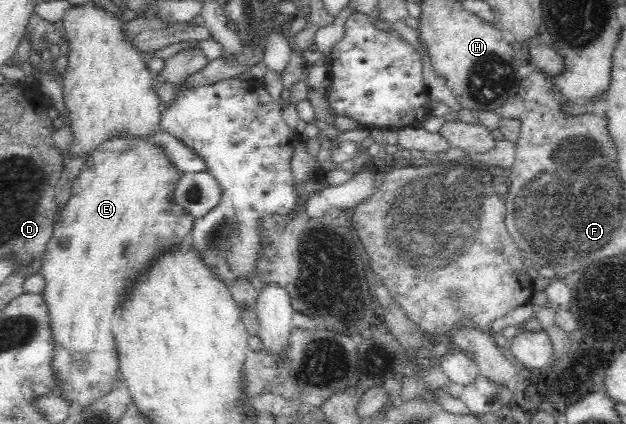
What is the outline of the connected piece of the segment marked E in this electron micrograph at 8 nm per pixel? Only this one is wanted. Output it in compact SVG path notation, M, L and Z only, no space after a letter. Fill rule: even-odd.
M115 133L109 140L103 141L103 144L100 144L96 150L91 152L80 175L72 183L71 197L67 200L66 206L60 211L57 221L53 223L53 234L43 254L43 267L40 273L44 275L46 281L46 288L43 295L48 305L53 339L55 340L53 368L60 375L63 396L70 400L71 404L77 401L79 406L93 406L94 402L100 396L104 396L112 386L117 384L117 377L120 375L118 370L118 353L111 327L111 318L112 312L116 310L118 294L124 288L122 284L128 284L142 268L146 268L148 262L154 258L154 254L164 252L169 247L180 245L183 241L189 239L189 235L193 229L195 217L190 214L189 210L178 206L173 195L176 185L180 182L180 176L184 173L176 168L172 162L168 161L168 156L165 150L162 149L162 146L158 145L156 141L152 142L152 140L148 140L150 136L152 135L148 137L132 137L128 133Z

